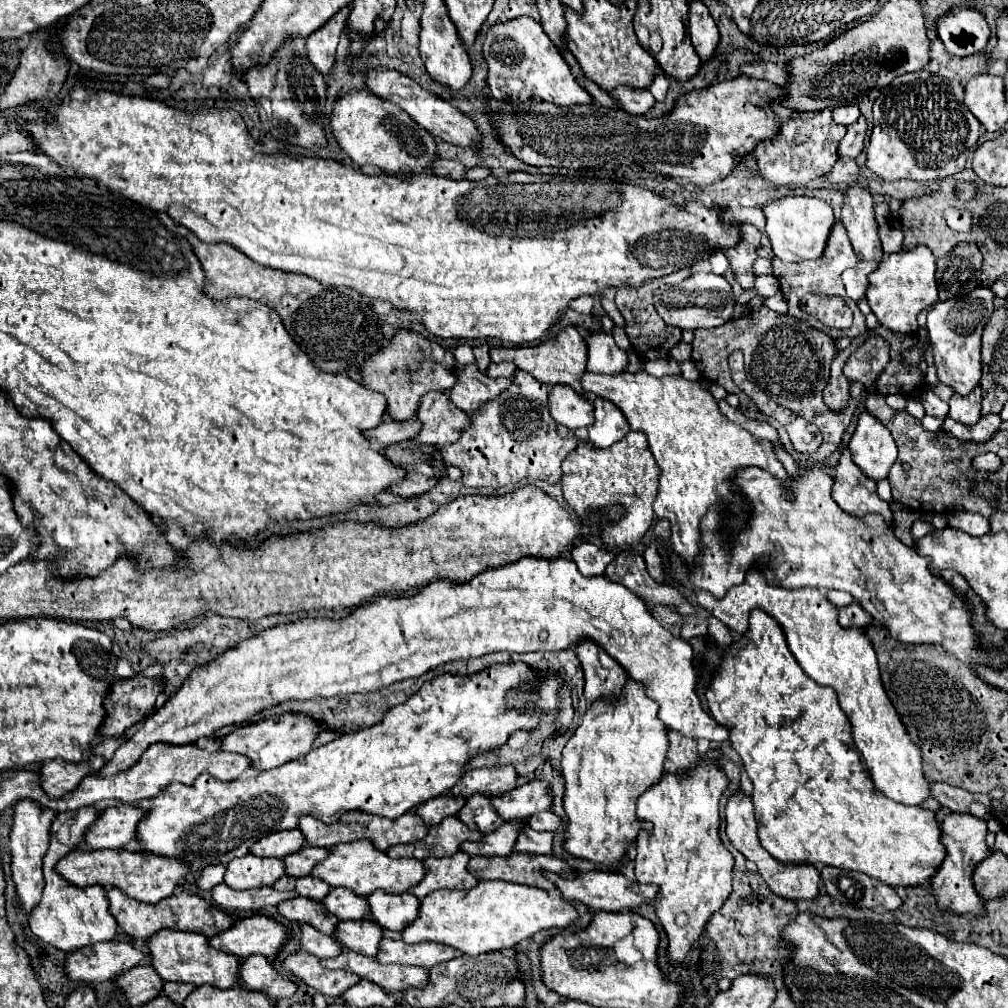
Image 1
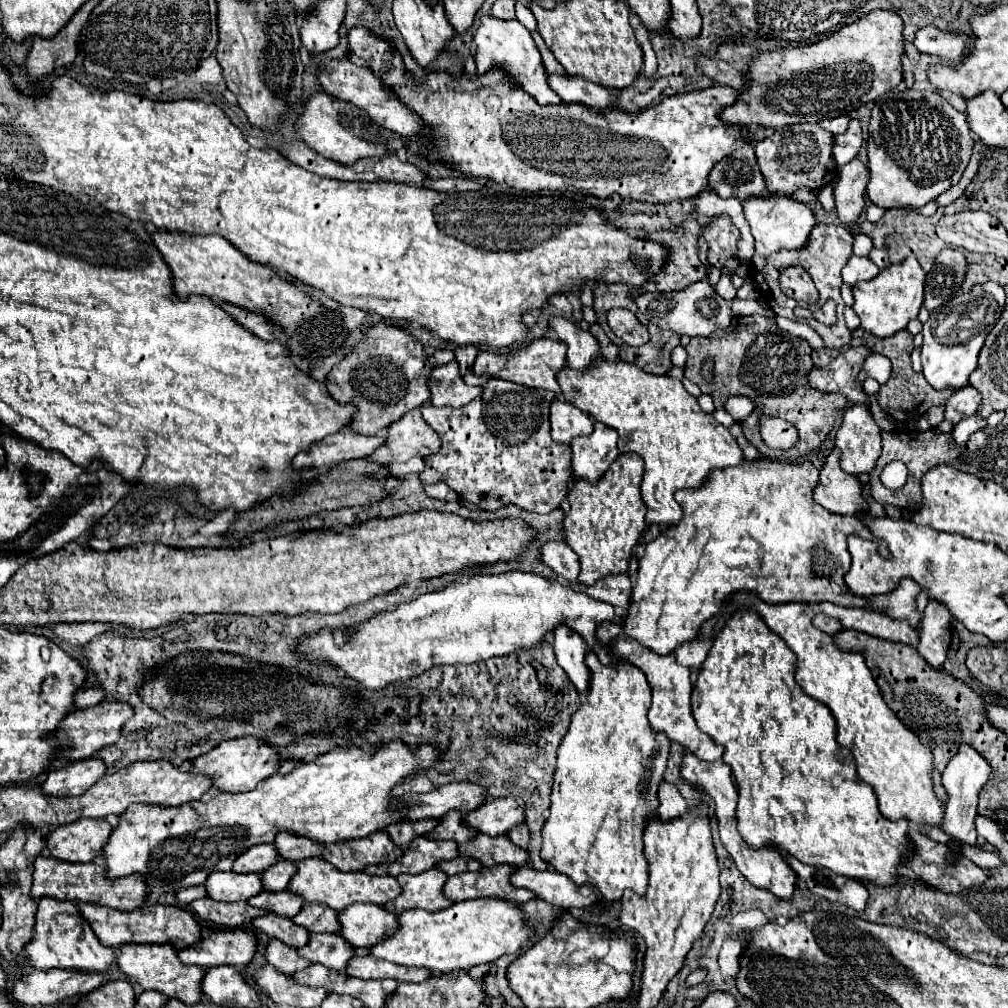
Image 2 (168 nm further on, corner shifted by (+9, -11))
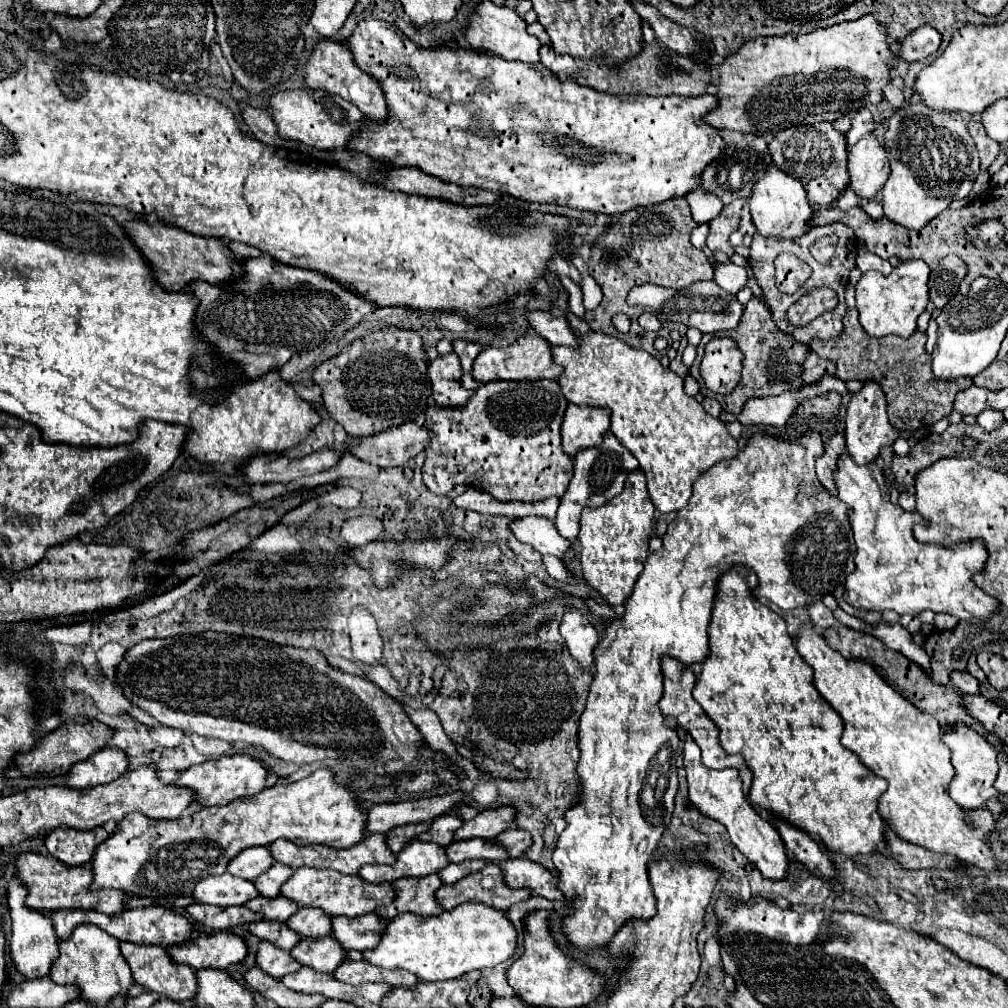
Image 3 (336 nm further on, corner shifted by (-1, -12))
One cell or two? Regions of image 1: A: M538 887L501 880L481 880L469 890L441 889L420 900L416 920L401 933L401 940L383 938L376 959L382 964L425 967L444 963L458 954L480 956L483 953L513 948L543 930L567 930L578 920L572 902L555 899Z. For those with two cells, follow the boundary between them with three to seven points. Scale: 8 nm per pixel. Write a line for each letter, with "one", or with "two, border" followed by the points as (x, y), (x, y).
A: two, border (401, 939), (407, 944), (425, 941), (440, 942), (451, 946), (458, 953)

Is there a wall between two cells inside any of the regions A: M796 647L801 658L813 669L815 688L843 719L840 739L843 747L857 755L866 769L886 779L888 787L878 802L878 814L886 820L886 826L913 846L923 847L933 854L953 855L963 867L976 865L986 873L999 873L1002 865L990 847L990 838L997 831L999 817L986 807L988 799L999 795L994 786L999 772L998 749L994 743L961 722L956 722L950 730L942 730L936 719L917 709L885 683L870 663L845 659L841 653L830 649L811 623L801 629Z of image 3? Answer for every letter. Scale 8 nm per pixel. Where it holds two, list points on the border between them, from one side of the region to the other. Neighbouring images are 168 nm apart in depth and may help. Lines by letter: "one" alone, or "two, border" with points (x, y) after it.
A: two, border (942, 730), (940, 740), (948, 748), (955, 772), (947, 793), (961, 807), (985, 807)

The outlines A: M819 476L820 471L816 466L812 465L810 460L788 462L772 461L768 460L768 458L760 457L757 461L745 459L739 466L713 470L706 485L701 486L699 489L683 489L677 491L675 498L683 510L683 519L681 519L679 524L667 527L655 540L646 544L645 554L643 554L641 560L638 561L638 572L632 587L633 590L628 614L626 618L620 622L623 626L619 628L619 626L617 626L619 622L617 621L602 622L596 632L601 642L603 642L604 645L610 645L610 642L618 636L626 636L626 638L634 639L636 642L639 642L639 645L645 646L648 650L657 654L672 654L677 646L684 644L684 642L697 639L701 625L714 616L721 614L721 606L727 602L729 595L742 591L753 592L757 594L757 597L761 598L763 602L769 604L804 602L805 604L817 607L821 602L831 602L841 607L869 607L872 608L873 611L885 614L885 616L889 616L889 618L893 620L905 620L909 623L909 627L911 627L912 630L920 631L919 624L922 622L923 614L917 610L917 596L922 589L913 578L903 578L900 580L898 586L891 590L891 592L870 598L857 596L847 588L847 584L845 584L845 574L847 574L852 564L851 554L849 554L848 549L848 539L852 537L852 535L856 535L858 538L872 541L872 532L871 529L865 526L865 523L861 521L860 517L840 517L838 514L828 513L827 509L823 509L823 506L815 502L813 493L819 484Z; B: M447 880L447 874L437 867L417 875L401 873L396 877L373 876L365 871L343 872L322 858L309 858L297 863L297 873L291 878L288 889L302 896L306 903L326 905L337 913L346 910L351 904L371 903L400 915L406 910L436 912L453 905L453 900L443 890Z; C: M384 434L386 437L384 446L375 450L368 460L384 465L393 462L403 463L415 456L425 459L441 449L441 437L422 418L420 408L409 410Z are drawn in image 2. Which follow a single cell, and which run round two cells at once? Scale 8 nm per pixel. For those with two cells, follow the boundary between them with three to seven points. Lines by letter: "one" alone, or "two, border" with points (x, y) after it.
A: one
B: two, border (396, 877), (395, 879), (400, 886), (400, 892), (393, 900), (383, 905)
C: one

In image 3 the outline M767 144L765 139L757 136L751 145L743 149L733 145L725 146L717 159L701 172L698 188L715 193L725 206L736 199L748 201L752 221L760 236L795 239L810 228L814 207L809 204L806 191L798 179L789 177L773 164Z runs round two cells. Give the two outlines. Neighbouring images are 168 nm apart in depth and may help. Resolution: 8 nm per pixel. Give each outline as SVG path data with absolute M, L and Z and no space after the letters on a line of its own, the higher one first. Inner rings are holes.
M757 136L751 145L747 145L743 149L733 147L733 145L725 146L723 152L718 154L717 159L711 161L701 172L698 188L708 193L715 193L725 206L730 205L736 199L749 200L753 192L753 184L762 179L762 176L765 175L766 167L774 165L770 151L767 149L767 144L765 139Z
M775 164L766 167L762 179L753 184L753 192L747 201L754 226L760 236L764 236L764 238L776 236L791 240L804 235L810 228L809 222L814 214L814 207L809 204L804 187L801 186L798 179L789 177Z

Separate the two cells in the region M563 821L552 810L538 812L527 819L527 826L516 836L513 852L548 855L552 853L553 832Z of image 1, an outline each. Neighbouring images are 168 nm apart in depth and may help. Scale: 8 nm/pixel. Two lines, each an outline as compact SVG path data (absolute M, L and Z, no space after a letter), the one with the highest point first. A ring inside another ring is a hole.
M552 810L538 812L532 815L531 819L527 819L527 826L538 832L554 832L562 824L561 818L553 813Z
M524 826L516 836L513 852L548 855L552 853L553 832L538 832Z

